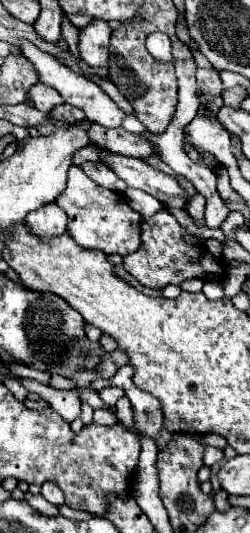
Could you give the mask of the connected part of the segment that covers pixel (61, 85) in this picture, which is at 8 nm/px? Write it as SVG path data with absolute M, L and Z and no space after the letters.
M21 42L21 52L23 52L23 54L33 62L33 66L39 70L41 82L53 86L53 88L63 96L63 100L65 100L67 104L71 104L71 106L75 106L75 108L81 108L81 110L85 112L85 118L87 118L89 122L101 124L101 126L105 126L105 128L117 128L117 126L123 124L125 112L123 112L95 82L91 82L89 78L85 78L85 76L81 76L81 74L71 72L71 70L65 68L57 58L53 58L53 56L49 56L49 54L45 54L45 52L41 52L41 50L39 50L37 46L33 46L31 42Z

